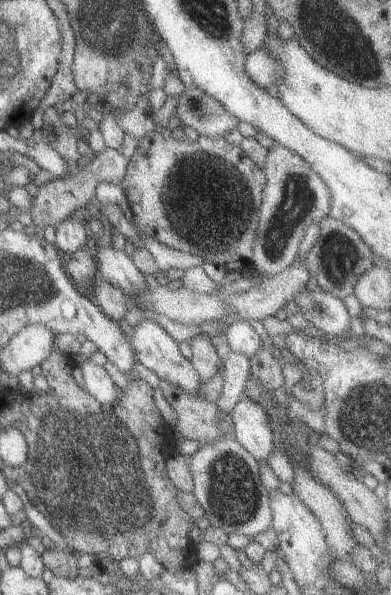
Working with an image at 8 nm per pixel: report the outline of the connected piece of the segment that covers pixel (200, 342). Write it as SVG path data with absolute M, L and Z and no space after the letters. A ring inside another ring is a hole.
M206 334L195 335L189 343L191 346L189 365L197 373L197 379L205 382L216 373L217 365L220 365L222 360L215 352L213 345L209 343L209 338Z

